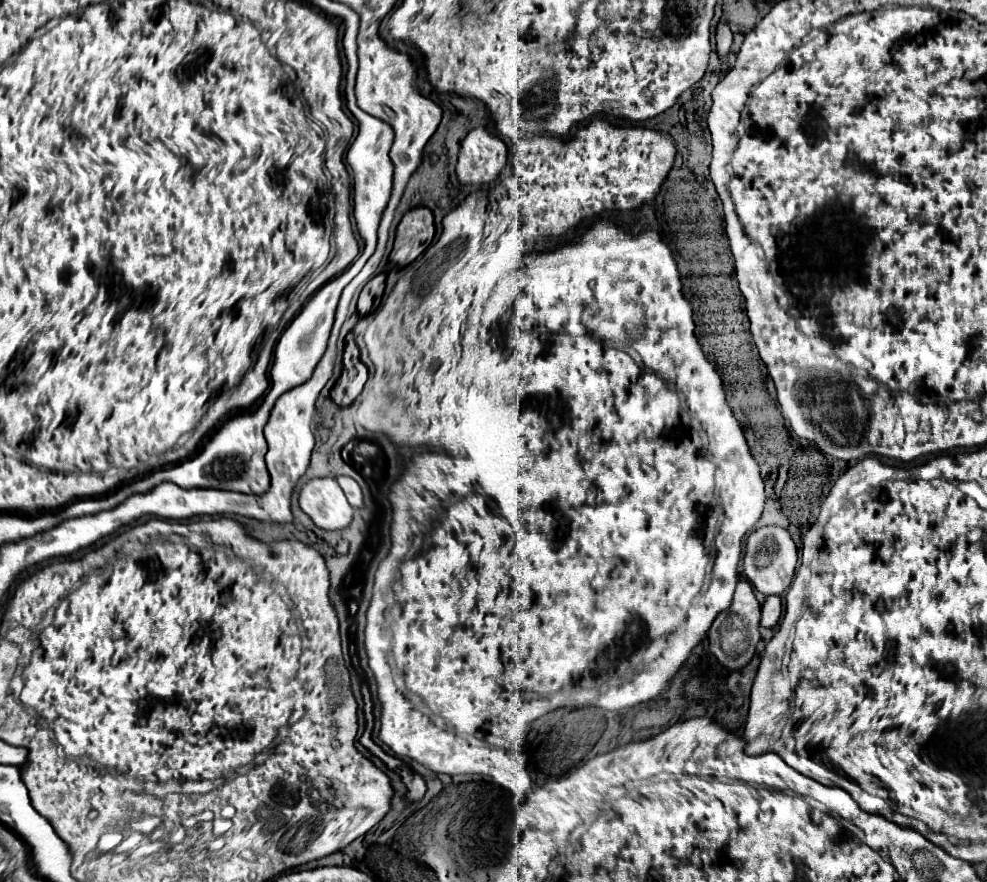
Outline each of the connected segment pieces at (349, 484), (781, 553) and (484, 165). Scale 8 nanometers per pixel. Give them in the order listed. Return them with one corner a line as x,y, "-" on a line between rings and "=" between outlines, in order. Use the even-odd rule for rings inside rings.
340,475
340,477
338,477
338,483
340,483
340,487
344,489
348,501
350,501
356,509
360,509
364,495
362,495
362,487
358,485
358,481
352,479
352,477
348,477
348,475
=
760,527
748,537
746,555
744,555
744,573
748,581
762,593
762,595
782,595
788,585
792,583
794,569
798,561
798,549
782,527
=
478,127
462,141
456,175
462,185
489,185
500,175
508,159
508,147
488,129

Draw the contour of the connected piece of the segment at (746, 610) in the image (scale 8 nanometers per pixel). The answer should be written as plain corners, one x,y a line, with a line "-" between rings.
740,581
732,599
730,609
726,609
724,613
720,613
708,633
710,639
710,653
718,659
718,663
722,667
726,667
728,671
738,671
742,667
746,667
750,663
750,659
754,657
756,651
756,643
760,641
760,603
754,597
752,585
748,581

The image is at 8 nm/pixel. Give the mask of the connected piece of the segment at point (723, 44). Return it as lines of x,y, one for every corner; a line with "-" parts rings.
722,21
718,25
718,33
716,33
716,51
718,51
720,59
724,59
730,53
730,45
732,45
732,31

